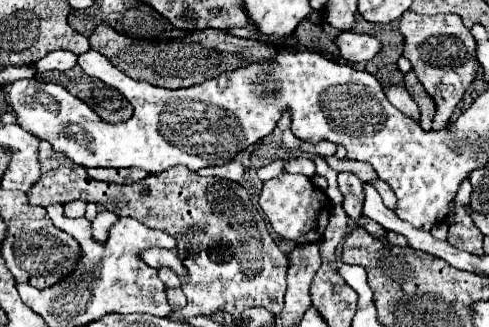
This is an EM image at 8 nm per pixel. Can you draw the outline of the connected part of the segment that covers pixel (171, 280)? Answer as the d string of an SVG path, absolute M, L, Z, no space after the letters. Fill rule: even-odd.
M167 267L159 269L159 279L165 283L165 287L181 287L181 281L177 279L177 275L173 271L169 271Z

